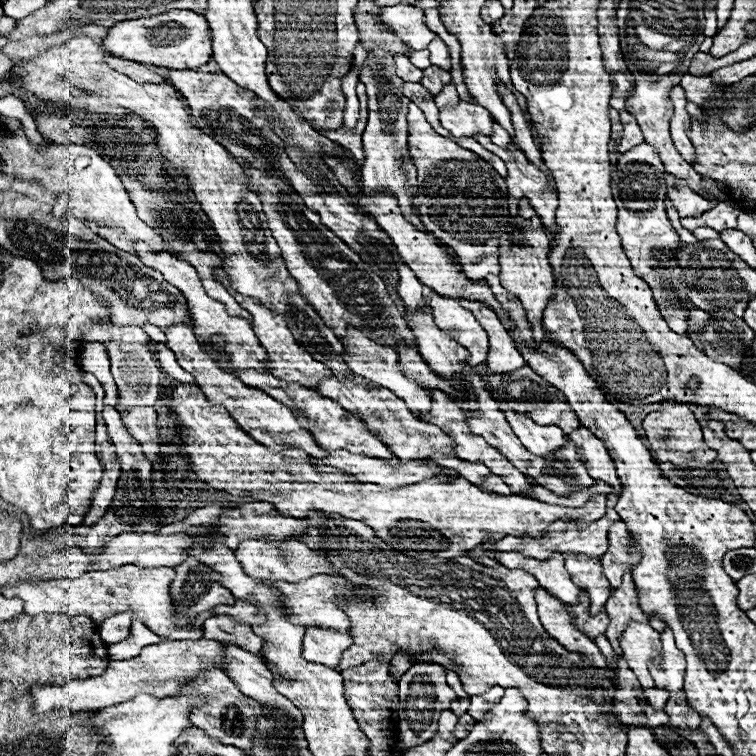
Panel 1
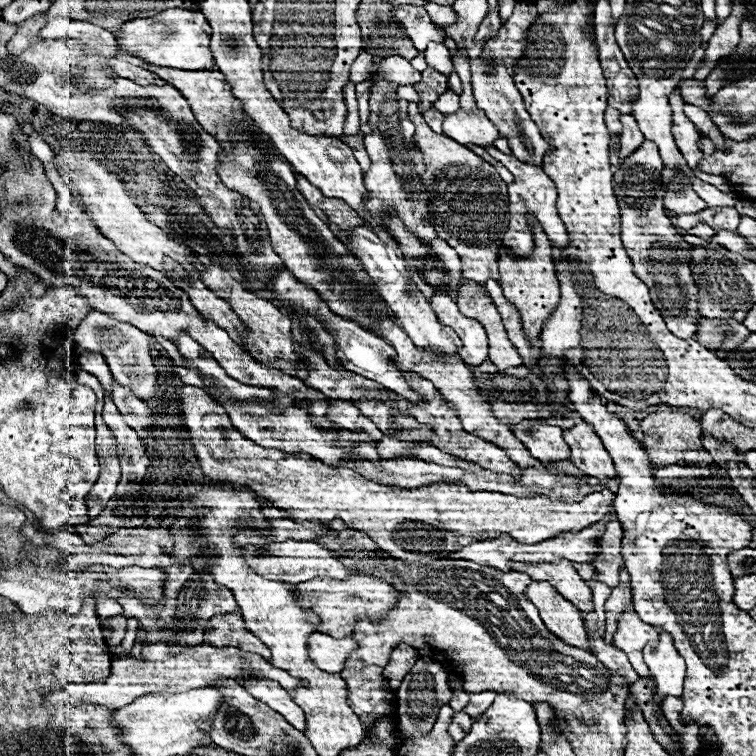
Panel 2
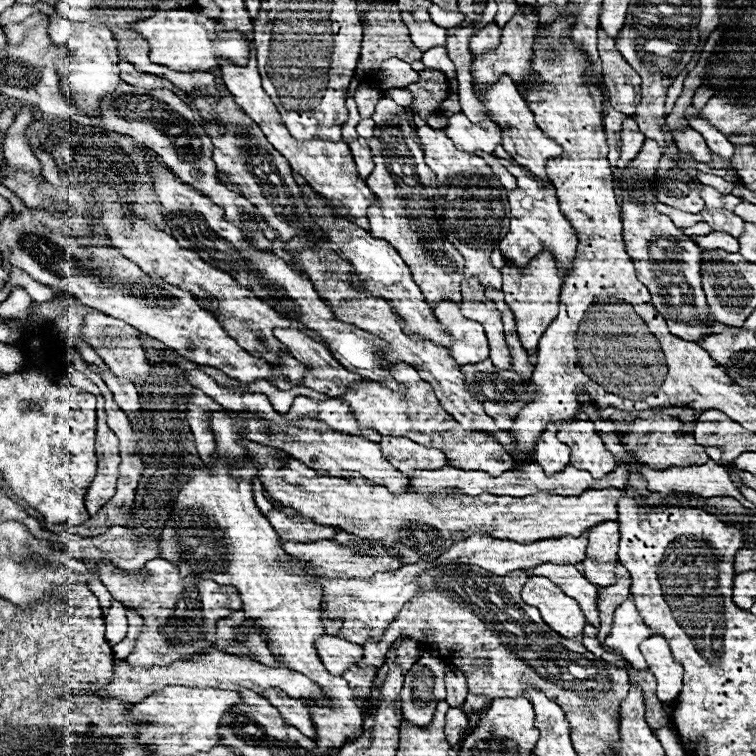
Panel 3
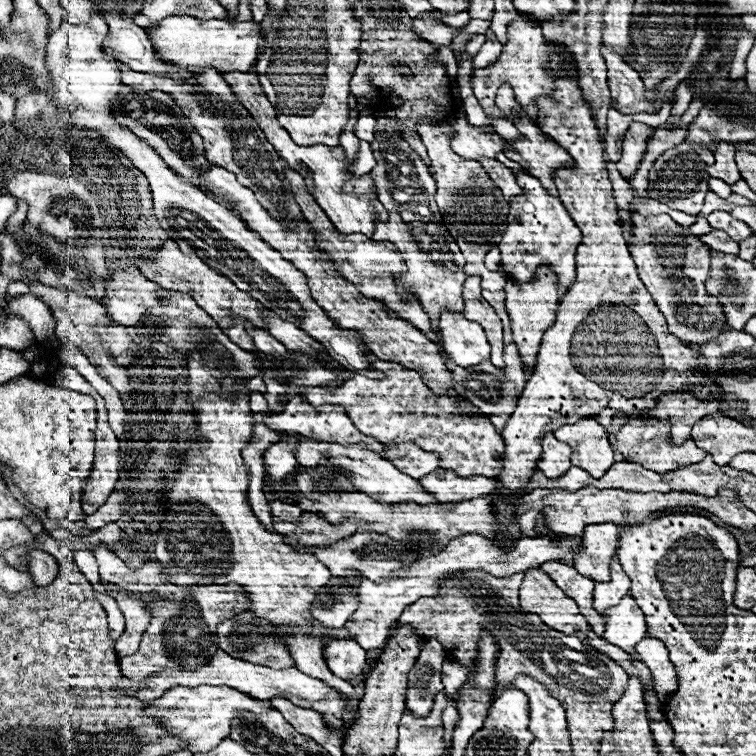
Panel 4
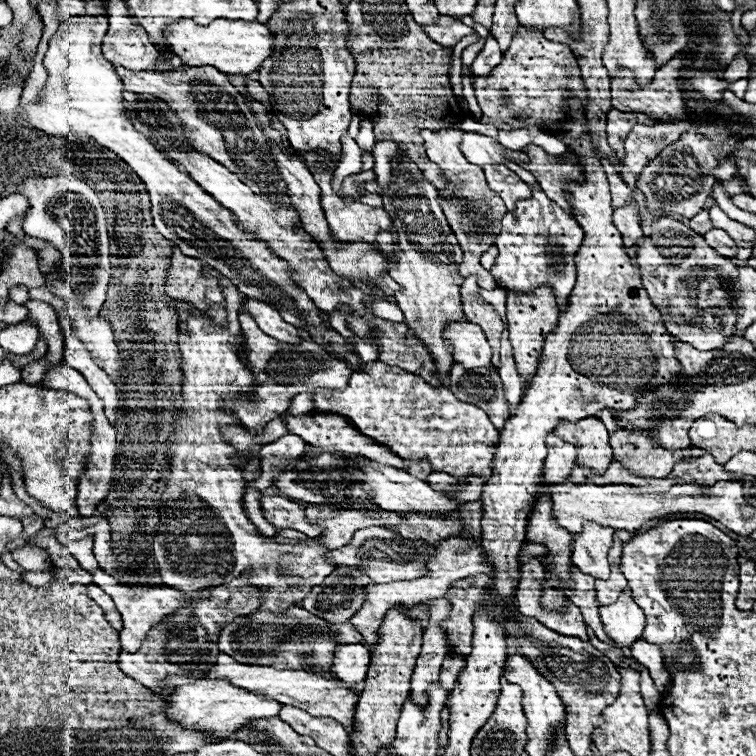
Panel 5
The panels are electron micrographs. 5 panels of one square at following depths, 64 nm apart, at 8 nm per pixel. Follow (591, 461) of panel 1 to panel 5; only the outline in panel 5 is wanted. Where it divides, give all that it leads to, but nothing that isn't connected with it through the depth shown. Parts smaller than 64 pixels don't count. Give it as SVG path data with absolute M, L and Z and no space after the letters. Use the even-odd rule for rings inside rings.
M588 416L578 422L562 422L554 432L578 448L578 464L598 472L604 472L612 464L608 432L596 416Z

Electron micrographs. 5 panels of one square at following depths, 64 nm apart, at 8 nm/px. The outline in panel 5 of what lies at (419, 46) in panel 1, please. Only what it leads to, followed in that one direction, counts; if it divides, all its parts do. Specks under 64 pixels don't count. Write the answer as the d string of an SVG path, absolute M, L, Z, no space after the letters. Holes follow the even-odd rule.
M440 16L436 26L424 26L424 30L434 42L438 42L442 46L456 46L464 36L474 34L474 28L462 24L454 18L448 18L448 16Z

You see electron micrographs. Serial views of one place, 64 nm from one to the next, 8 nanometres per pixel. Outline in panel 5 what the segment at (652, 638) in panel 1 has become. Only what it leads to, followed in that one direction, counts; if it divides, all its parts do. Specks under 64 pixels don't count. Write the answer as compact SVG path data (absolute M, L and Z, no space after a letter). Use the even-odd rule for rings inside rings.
M628 590L622 592L614 604L600 606L600 616L608 636L618 642L620 648L632 646L636 640L642 638L644 612L634 604Z

